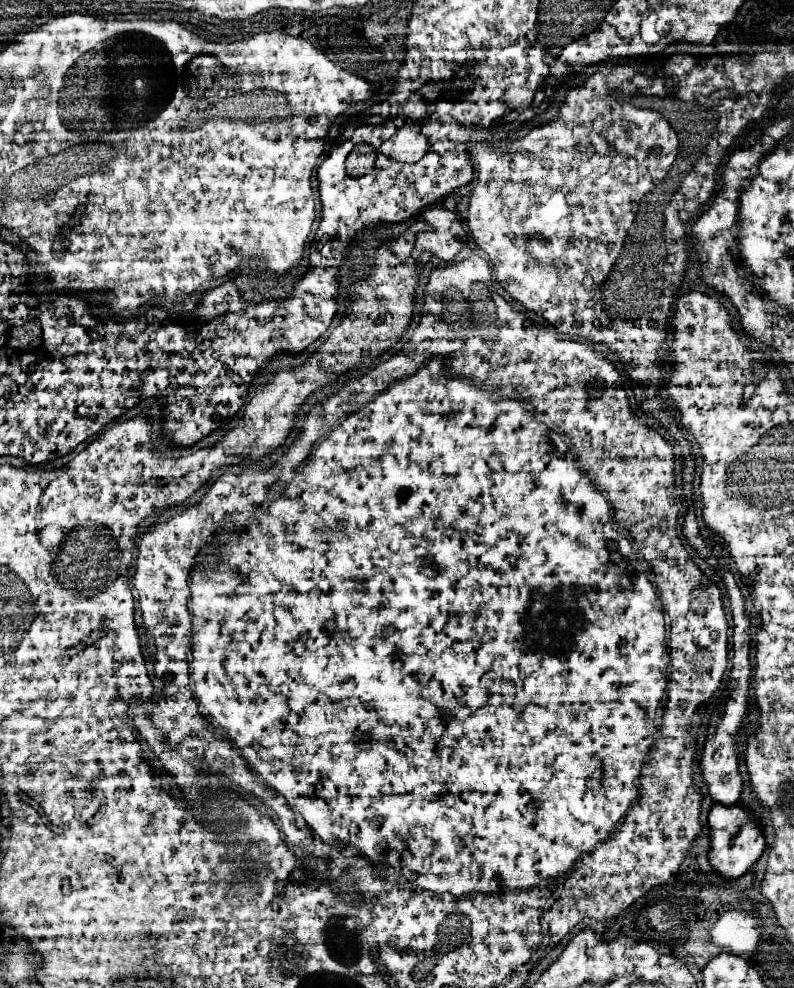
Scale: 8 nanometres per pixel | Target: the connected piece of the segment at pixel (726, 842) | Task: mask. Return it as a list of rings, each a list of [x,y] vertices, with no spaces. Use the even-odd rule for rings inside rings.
[[[713,804],[711,814],[709,814],[709,828],[711,828],[709,862],[715,868],[715,872],[725,878],[743,876],[761,858],[761,854],[765,850],[763,826],[753,816],[751,808],[747,808],[743,804],[733,804],[733,806]]]

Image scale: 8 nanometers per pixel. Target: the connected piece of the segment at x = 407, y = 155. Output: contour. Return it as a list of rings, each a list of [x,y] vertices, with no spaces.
[[[405,124],[390,139],[384,141],[380,149],[383,149],[384,155],[397,162],[417,162],[429,150],[429,142],[419,130]]]

